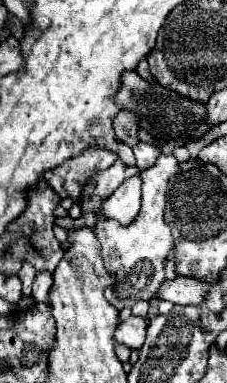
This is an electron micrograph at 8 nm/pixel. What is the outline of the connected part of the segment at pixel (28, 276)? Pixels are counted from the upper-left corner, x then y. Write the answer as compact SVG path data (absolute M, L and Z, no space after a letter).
M23 262L21 270L17 272L17 276L19 276L21 282L23 282L23 294L25 294L25 296L31 296L31 284L33 284L35 272L37 272L37 270L35 270L31 264L27 264L27 262Z

